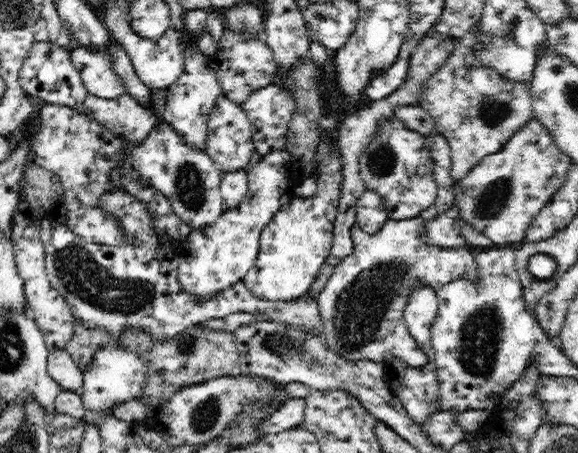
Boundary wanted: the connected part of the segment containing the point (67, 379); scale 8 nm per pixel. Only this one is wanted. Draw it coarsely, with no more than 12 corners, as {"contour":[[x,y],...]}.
{"contour":[[52,349],[48,374],[62,390],[78,391],[82,370],[66,349]]}

